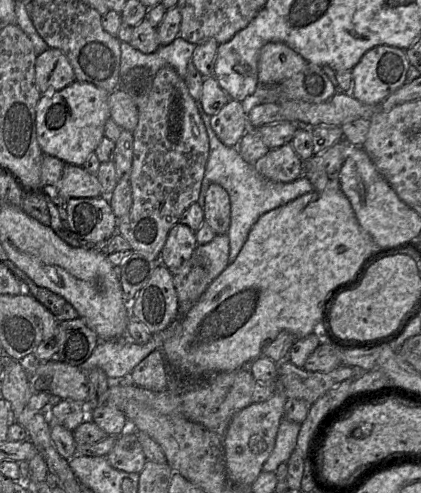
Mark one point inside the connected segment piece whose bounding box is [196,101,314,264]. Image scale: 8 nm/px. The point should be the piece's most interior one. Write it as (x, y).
(251, 195)

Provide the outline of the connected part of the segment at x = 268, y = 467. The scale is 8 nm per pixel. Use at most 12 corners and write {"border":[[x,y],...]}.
{"border":[[283,417],[262,472],[275,472],[296,448],[301,424]]}

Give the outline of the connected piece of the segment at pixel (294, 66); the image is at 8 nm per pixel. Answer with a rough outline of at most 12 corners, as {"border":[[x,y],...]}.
{"border":[[282,42],[259,54],[260,86],[276,86],[308,62]]}

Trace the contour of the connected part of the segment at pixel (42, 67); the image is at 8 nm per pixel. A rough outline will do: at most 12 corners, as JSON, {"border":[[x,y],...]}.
{"border":[[50,48],[36,58],[35,80],[43,95],[76,77],[67,56]]}

